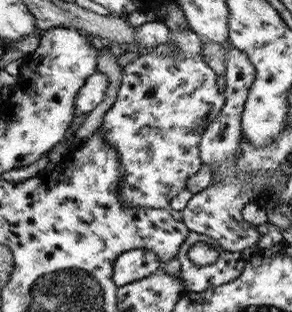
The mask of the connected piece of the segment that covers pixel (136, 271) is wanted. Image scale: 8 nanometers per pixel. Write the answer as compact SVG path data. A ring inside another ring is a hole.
M136 249L123 253L116 259L114 282L117 286L135 283L136 280L159 272L161 262L158 255L148 249Z

